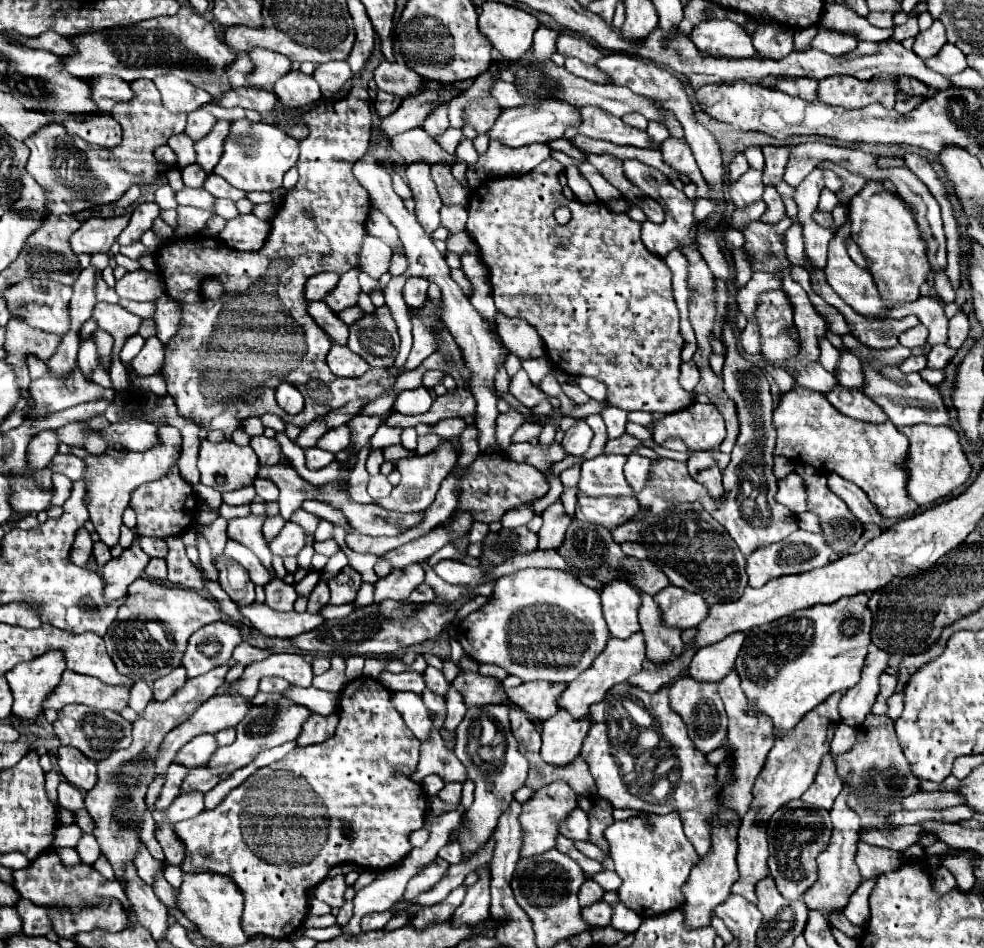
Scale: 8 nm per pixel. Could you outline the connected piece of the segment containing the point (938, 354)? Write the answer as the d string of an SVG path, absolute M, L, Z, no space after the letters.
M933 346L931 352L927 354L927 368L935 368L941 370L953 356L957 350L947 348L947 346Z

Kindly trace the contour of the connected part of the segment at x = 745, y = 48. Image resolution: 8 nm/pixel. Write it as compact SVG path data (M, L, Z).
M731 20L723 22L701 22L691 30L693 44L699 52L711 56L731 56L731 58L749 58L755 56L751 38Z

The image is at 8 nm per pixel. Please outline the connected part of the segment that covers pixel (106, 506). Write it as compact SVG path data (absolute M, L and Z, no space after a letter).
M161 424L159 432L157 432L157 444L145 452L127 452L125 458L121 458L121 460L115 460L111 456L83 458L87 464L87 474L85 474L85 480L89 482L87 492L91 496L89 514L91 514L91 522L97 530L101 542L105 542L109 548L119 542L121 516L131 500L131 492L135 488L139 488L141 484L165 478L169 474L171 466L177 464L179 450L181 450L181 432L175 430L175 426Z

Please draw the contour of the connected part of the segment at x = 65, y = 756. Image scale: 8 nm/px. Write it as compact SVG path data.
M59 746L59 772L65 776L67 782L77 786L79 790L91 790L97 782L97 768L95 762L83 752L75 750L73 746Z

